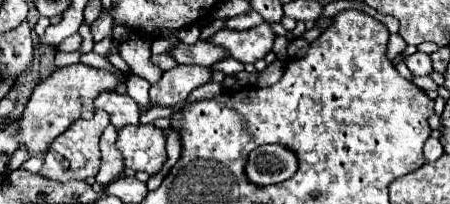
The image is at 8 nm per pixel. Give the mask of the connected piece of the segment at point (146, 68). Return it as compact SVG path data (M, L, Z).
M138 33L130 35L128 41L118 47L120 57L130 65L130 71L144 77L150 83L156 83L162 77L162 69L150 63L150 41L140 39Z

